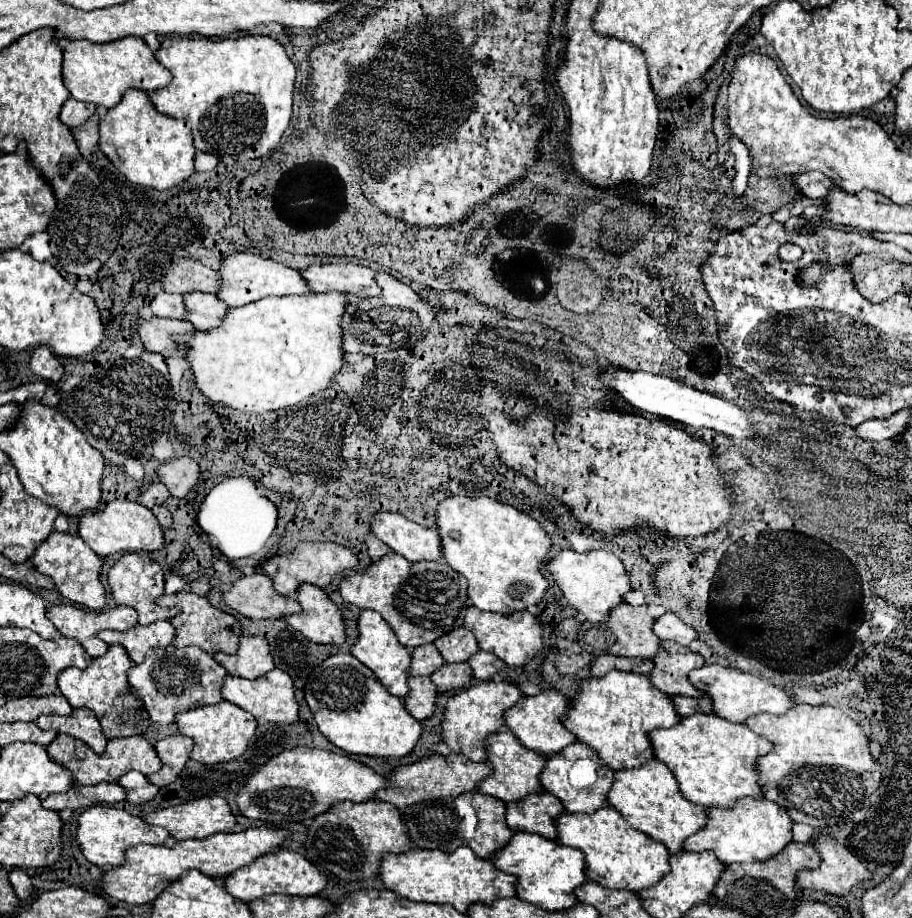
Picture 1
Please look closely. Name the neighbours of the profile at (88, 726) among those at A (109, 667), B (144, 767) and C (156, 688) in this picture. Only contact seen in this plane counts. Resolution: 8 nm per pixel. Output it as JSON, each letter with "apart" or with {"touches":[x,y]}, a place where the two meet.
{"A":{"touches":[96,717]},"B":{"touches":[85,742]},"C":"apart"}

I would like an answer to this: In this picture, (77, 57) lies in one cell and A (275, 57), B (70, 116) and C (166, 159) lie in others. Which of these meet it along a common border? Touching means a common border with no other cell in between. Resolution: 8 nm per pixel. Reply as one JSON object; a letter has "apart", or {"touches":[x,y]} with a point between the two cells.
{"A":{"touches":[166,71]},"B":{"touches":[83,101]},"C":{"touches":[124,94]}}

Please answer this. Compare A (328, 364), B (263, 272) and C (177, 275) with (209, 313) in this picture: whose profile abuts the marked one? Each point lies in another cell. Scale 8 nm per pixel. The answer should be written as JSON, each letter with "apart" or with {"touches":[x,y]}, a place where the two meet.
{"A":{"touches":[214,326]},"B":{"touches":[221,300]},"C":{"touches":[199,291]}}

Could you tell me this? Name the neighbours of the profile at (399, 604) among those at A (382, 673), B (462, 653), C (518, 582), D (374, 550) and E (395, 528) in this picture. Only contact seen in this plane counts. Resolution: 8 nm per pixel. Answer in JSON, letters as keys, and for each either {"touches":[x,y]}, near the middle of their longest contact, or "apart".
{"A":{"touches":[387,625]},"B":{"touches":[446,632]},"C":{"touches":[459,574]},"D":{"touches":[382,556]},"E":{"touches":[414,561]}}

